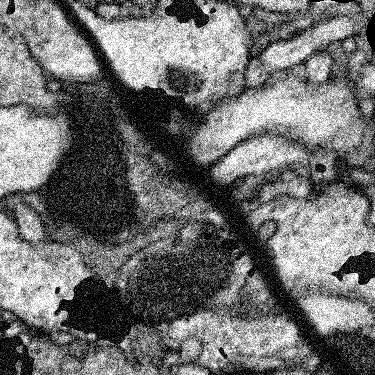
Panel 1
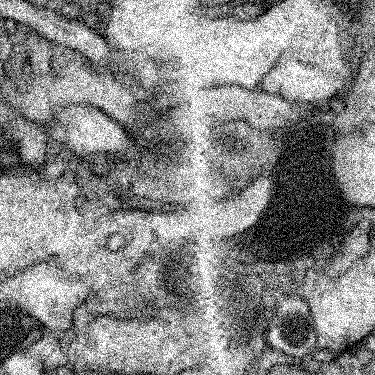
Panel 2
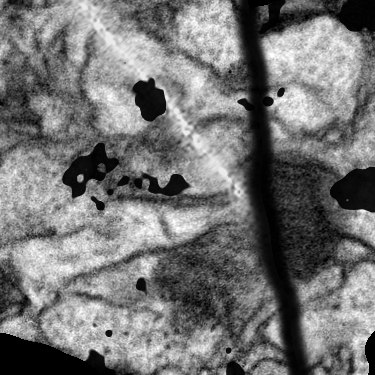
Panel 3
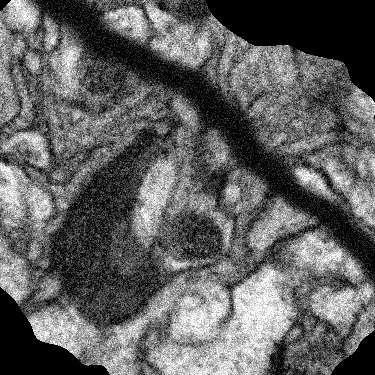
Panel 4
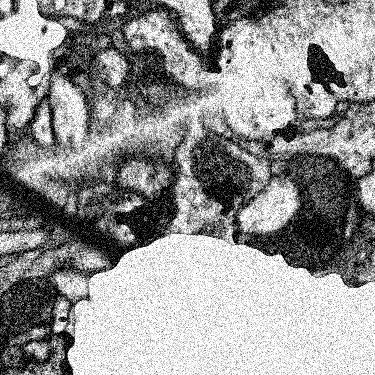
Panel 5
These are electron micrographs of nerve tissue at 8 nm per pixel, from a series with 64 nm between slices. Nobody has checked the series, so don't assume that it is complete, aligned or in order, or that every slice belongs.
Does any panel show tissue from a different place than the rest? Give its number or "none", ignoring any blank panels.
none

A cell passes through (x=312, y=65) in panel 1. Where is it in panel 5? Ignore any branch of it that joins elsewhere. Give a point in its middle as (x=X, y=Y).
(x=40, y=125)

